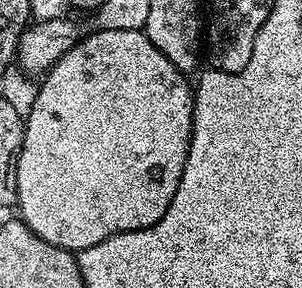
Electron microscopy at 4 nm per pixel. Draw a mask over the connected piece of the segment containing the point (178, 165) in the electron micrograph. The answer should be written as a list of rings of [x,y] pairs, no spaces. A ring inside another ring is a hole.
[[[96,30],[96,35],[80,38],[71,51],[61,56],[59,62],[46,72],[45,78],[38,84],[39,92],[33,102],[32,112],[25,119],[26,131],[24,133],[23,147],[20,149],[18,167],[16,169],[17,189],[19,197],[17,202],[18,214],[24,223],[45,241],[66,251],[78,253],[89,249],[89,245],[97,245],[111,235],[145,229],[149,225],[157,225],[161,217],[165,217],[165,209],[169,209],[169,201],[173,201],[173,193],[177,193],[177,185],[181,185],[181,173],[185,169],[185,161],[191,144],[191,130],[193,129],[193,109],[195,96],[192,84],[187,84],[188,76],[178,71],[147,39],[142,30],[137,31],[102,31]]]

